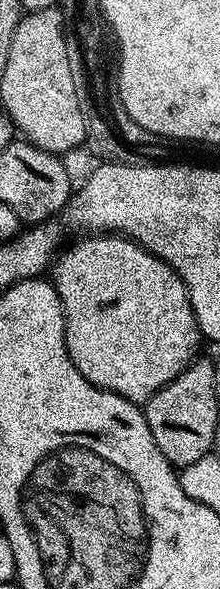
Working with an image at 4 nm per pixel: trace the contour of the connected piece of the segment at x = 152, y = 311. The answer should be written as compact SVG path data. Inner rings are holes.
M89 234L84 238L86 240L75 241L65 253L62 251L56 257L51 268L51 273L53 272L51 283L56 288L61 303L65 305L65 345L67 346L67 354L71 358L75 370L79 370L79 374L83 374L83 378L87 378L87 382L91 382L96 388L119 394L138 406L144 405L145 401L151 399L160 388L167 386L167 382L174 380L185 367L192 364L198 355L197 343L202 343L203 337L200 328L197 327L197 319L193 313L185 283L181 281L179 274L175 274L172 266L160 260L155 254L151 254L136 240L130 240L129 237L120 234Z

